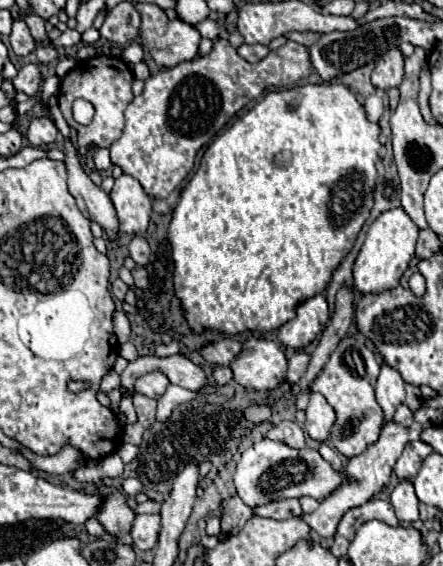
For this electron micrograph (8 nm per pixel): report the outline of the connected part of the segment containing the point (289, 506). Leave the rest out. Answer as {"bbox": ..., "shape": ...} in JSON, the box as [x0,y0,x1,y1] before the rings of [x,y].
{"bbox":[253,500,301,520],"shape":[[[279,500],[271,504],[263,504],[259,508],[253,508],[255,516],[259,518],[273,518],[273,520],[287,520],[293,516],[301,516],[299,500]]]}

